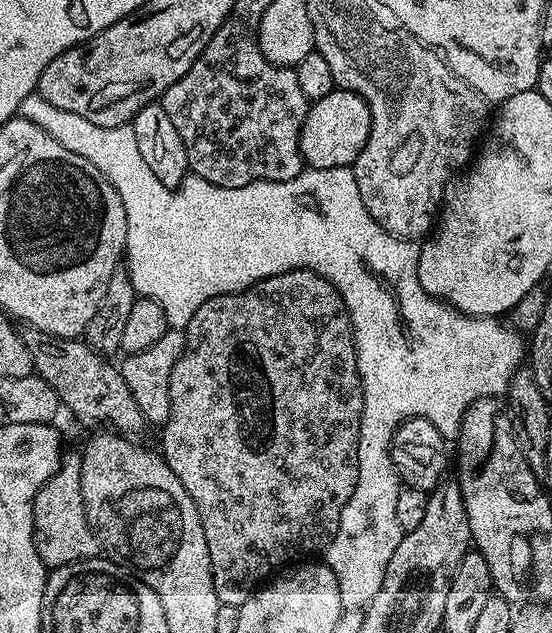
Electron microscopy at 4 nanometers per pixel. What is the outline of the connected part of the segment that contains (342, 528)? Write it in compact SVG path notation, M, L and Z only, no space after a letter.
M38 94L27 96L25 102L21 102L18 115L24 120L41 126L41 130L45 130L45 134L49 134L49 138L61 142L61 146L65 146L65 150L73 150L73 154L81 154L81 158L89 158L89 162L93 162L93 166L97 166L97 170L101 170L103 177L117 190L117 194L125 206L125 218L127 219L126 274L133 282L135 291L140 297L156 300L161 306L161 310L165 310L165 318L170 327L186 329L195 311L205 302L209 302L209 298L224 296L230 292L239 292L241 289L255 284L258 280L276 276L282 272L291 272L294 268L307 268L311 272L321 274L341 294L351 319L351 333L355 339L359 377L363 383L363 417L361 418L361 430L357 442L357 486L353 486L353 498L349 498L349 502L345 502L345 510L341 510L341 522L337 526L337 534L325 549L325 562L331 567L333 574L337 574L337 586L344 602L356 600L360 604L359 606L370 604L372 598L377 594L377 590L381 590L381 582L385 578L385 566L389 566L389 558L393 558L393 550L397 550L404 534L400 523L397 522L396 513L401 481L391 461L393 434L403 421L412 420L414 416L420 416L429 422L433 422L433 426L437 426L437 430L444 438L458 437L459 423L463 421L463 416L469 410L469 406L473 406L473 402L483 399L484 396L499 398L506 393L513 374L525 360L524 337L522 340L513 329L506 328L502 324L504 322L502 319L494 316L466 316L463 312L451 307L450 304L444 304L442 300L435 299L425 291L419 281L420 245L414 240L403 240L400 236L389 234L371 217L369 210L365 210L365 202L361 202L361 190L357 190L357 178L350 167L308 167L301 174L297 174L297 178L289 178L285 182L258 180L249 186L241 186L240 188L222 188L213 182L205 182L205 178L189 174L178 188L170 188L169 186L161 186L161 182L157 182L156 176L153 175L153 170L149 170L149 166L145 166L145 158L141 158L141 154L137 150L137 138L128 125L122 124L116 128L97 126L93 122L89 122L89 118L81 118L81 114L69 114L69 110L57 110L57 106L45 102L45 98L41 98Z

